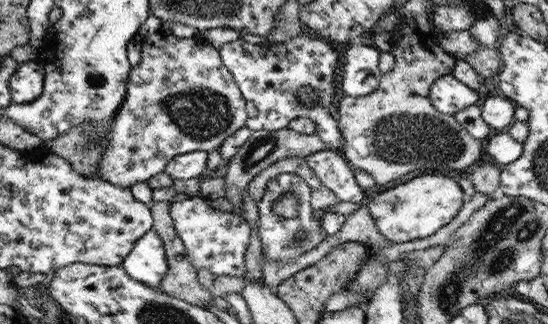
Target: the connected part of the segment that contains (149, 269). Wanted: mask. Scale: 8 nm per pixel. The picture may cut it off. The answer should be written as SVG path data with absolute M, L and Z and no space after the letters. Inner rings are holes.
M155 230L144 233L121 265L137 281L159 290L168 273L168 256L163 239Z

